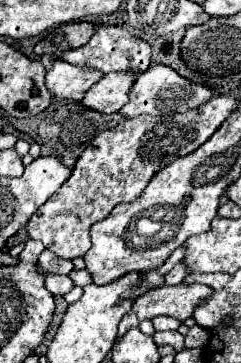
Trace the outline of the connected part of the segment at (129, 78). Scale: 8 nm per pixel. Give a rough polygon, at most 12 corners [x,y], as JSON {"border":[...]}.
{"border":[[141,72],[105,74],[81,100],[119,112]]}

